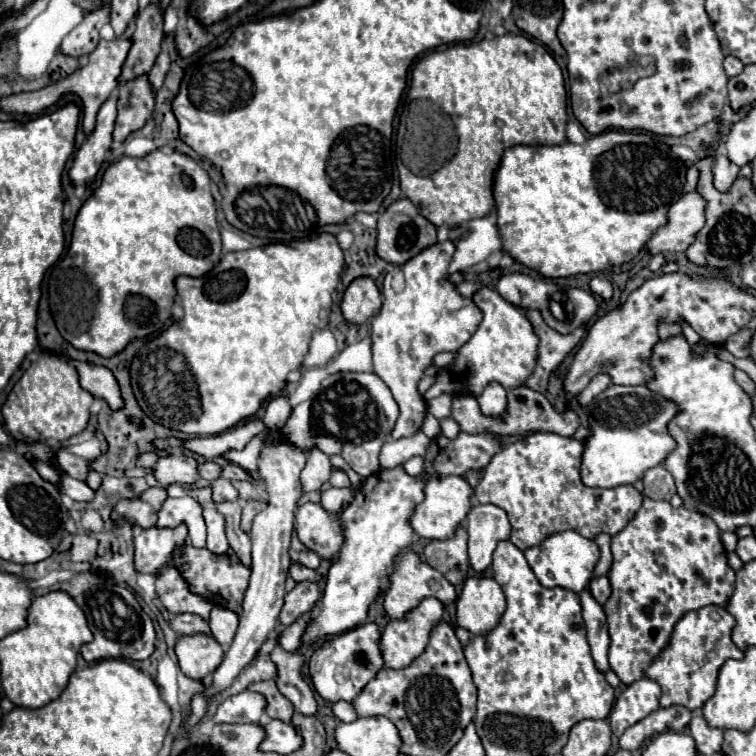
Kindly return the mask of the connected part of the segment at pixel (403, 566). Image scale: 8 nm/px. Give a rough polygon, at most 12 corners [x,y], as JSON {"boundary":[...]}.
{"boundary":[[418,553],[396,555],[384,593],[386,613],[402,619],[424,597],[442,603],[456,589]]}

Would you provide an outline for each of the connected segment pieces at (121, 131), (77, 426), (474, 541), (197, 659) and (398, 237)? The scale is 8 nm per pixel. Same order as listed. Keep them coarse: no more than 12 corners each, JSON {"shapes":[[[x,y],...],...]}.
{"shapes":[[[148,75],[118,87],[114,139],[124,141],[154,111]],[[34,361],[2,415],[12,437],[64,441],[94,397],[72,363]],[[474,503],[466,517],[474,571],[492,563],[496,543],[510,537],[504,509]],[[178,637],[184,675],[204,679],[220,665],[224,649],[214,637]],[[406,197],[378,215],[376,253],[402,265],[436,243]]]}

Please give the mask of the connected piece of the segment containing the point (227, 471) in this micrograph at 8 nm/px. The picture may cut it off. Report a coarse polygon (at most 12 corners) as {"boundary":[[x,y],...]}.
{"boundary":[[234,463],[222,465],[222,477],[248,479],[252,481],[250,473]]}

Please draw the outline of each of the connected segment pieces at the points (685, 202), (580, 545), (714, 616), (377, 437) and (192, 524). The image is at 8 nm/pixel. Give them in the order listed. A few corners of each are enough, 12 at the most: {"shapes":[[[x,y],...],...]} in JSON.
{"shapes":[[[694,191],[668,209],[646,241],[650,255],[686,251],[706,225]],[[552,533],[524,555],[544,587],[580,593],[600,557],[580,533]],[[686,613],[646,677],[660,705],[690,711],[714,695],[718,669],[742,659],[734,617]],[[334,373],[282,433],[368,477],[398,405],[376,373]],[[188,495],[168,497],[158,527],[186,523],[192,547],[206,547],[202,507]]]}

